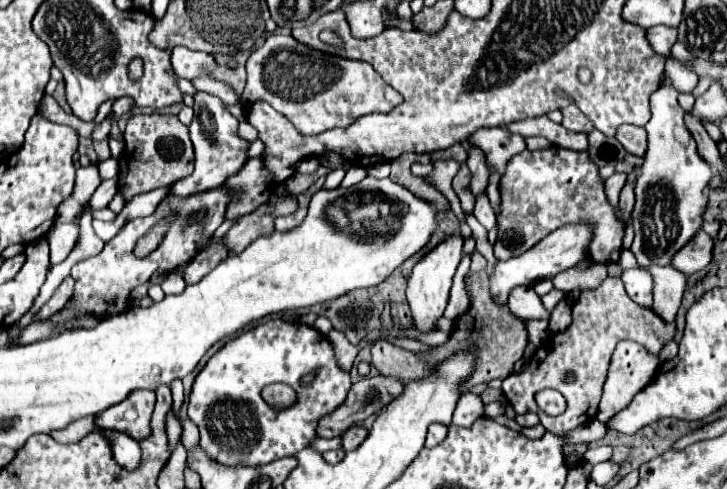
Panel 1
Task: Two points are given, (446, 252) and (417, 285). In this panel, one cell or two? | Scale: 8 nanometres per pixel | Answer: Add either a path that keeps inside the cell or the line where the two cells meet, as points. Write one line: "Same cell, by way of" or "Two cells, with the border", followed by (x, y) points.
Same cell, by way of (436, 273), (417, 279)

